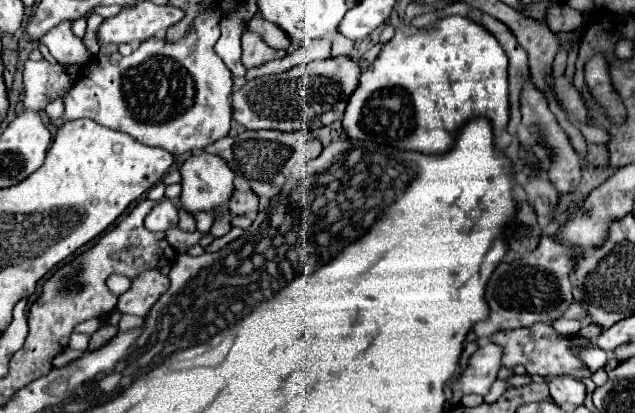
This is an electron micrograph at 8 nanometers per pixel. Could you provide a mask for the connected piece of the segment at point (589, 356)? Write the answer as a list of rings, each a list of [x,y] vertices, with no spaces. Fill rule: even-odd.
[[[588,347],[588,349],[582,349],[582,351],[578,351],[578,355],[582,357],[582,361],[586,363],[586,367],[588,367],[590,371],[602,369],[602,367],[606,365],[606,361],[608,361],[606,353],[604,353],[600,347]]]

